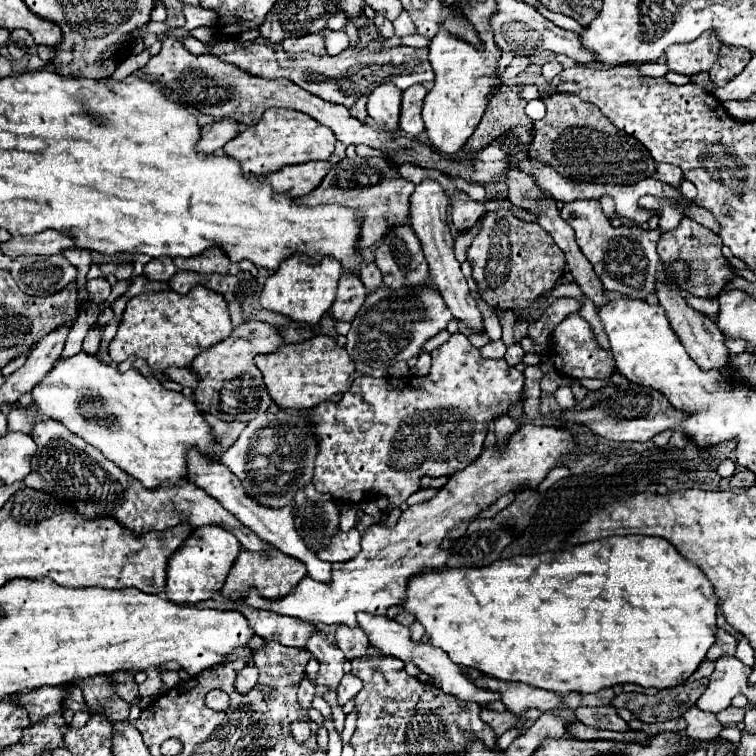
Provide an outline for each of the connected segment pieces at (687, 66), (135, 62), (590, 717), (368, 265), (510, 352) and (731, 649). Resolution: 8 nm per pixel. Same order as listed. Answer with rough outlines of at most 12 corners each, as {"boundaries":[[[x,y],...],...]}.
{"boundaries":[[[715,32],[667,48],[667,66],[691,76],[709,70],[719,52]],[[148,48],[130,54],[111,75],[122,80],[146,65],[151,58]],[[613,706],[577,708],[579,720],[591,728],[627,732]],[[373,262],[361,266],[359,278],[369,292],[383,286]],[[519,344],[507,348],[505,362],[517,366],[523,360]],[[717,630],[715,644],[707,652],[711,662],[733,656],[737,642],[731,634]]]}

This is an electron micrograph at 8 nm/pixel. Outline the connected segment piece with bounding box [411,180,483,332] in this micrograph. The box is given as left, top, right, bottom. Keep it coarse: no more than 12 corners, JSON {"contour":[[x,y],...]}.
{"contour":[[435,180],[411,194],[415,230],[451,314],[483,332],[453,254],[449,198]]}

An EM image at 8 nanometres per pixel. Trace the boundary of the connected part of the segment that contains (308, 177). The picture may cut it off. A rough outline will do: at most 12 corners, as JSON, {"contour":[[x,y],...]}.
{"contour":[[305,162],[267,174],[275,192],[295,198],[317,188],[331,162]]}

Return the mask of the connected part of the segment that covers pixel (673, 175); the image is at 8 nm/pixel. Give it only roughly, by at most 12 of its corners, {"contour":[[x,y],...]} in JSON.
{"contour":[[657,164],[653,178],[679,188],[683,174],[677,166]]}

